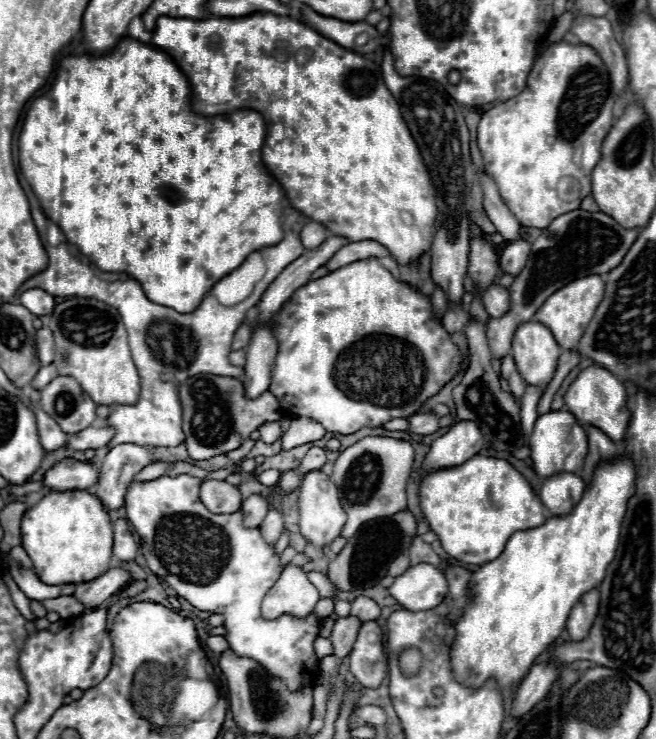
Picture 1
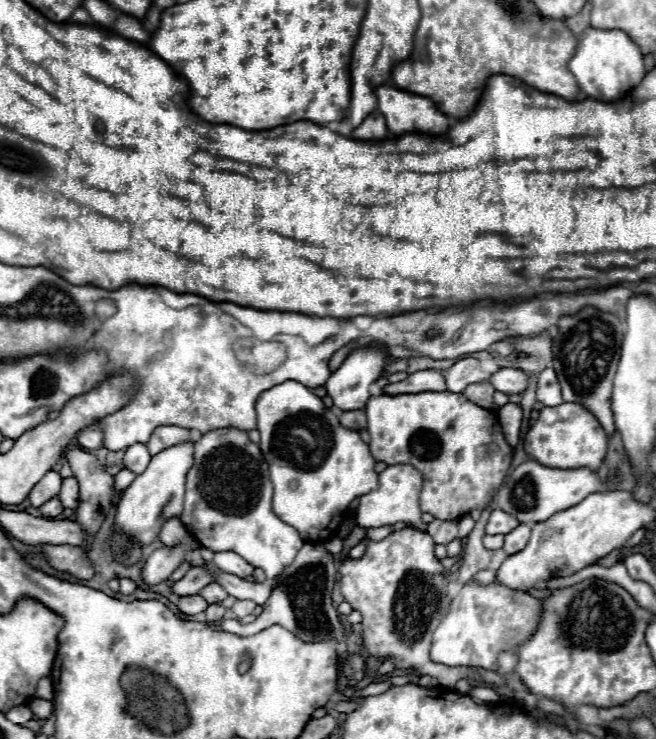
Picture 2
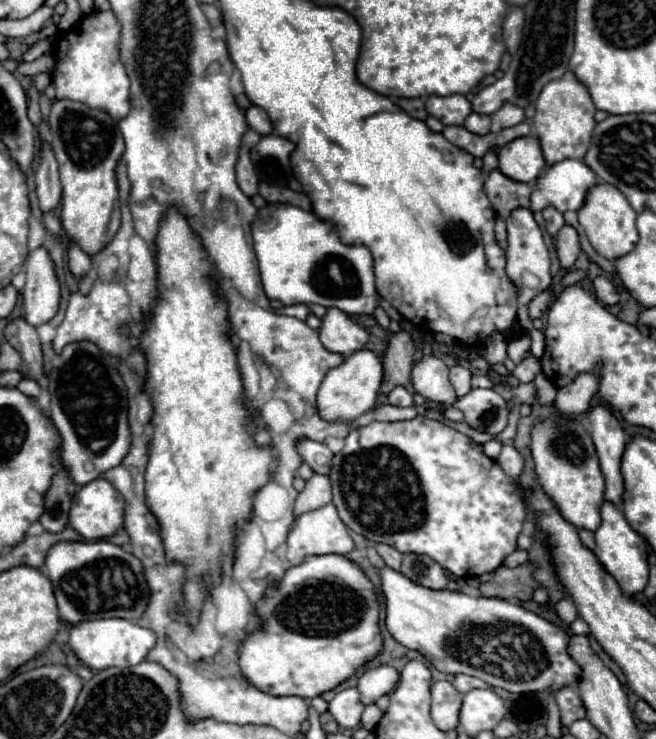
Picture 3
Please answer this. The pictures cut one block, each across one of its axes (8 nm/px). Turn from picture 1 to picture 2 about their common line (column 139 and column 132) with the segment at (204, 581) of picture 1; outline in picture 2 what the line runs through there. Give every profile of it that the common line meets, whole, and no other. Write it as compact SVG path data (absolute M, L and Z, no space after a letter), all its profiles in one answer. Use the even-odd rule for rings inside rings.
M186 440L178 446L166 448L152 456L150 464L142 474L134 478L134 482L122 492L120 502L116 504L116 516L114 516L114 530L122 534L132 534L138 538L138 542L148 544L152 542L162 524L172 518L180 516L182 504L184 504L184 482L186 482L186 470L190 470L194 460L194 442Z

